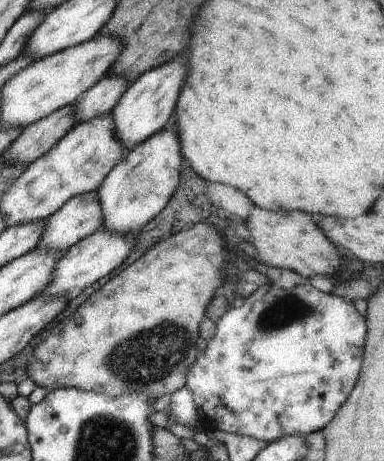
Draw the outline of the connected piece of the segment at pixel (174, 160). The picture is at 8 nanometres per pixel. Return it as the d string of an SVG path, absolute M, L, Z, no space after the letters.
M164 127L158 132L154 132L150 138L136 145L132 150L126 153L122 163L116 164L110 171L110 174L104 178L102 186L98 188L98 198L102 206L102 216L104 216L104 228L110 232L137 232L144 224L149 223L156 214L160 214L168 204L170 197L178 188L180 182L180 168L182 161L182 150L180 150L180 140L176 134L175 127Z

